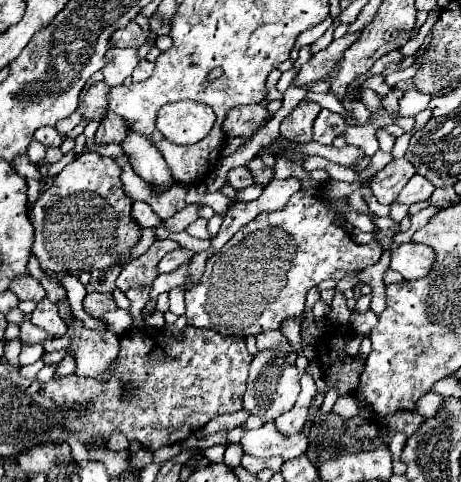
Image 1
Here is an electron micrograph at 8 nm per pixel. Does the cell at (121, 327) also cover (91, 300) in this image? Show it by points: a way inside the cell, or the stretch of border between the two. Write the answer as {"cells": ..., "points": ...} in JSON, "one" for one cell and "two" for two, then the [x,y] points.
{"cells":"two","points":[[106,326],[106,322],[104,322],[104,320],[102,319],[102,315],[106,312],[112,312],[119,309]]}

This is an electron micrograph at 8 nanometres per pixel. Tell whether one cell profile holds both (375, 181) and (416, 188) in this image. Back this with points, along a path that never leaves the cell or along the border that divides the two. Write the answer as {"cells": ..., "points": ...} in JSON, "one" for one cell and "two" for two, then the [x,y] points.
{"cells":"two","points":[[394,203],[397,195],[400,195],[404,186],[410,181],[410,178],[417,173]]}

